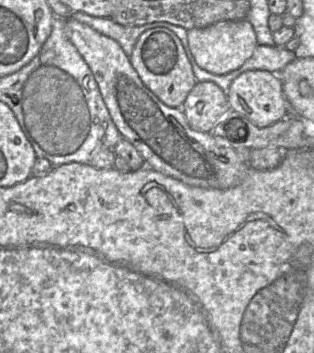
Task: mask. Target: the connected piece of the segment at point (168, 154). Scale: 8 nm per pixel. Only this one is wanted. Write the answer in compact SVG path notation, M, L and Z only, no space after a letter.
M72 17L64 23L67 37L94 75L112 121L142 156L144 165L193 187L229 189L242 182L249 170L244 156L220 137L193 129L180 108L162 103L143 84L115 40Z

